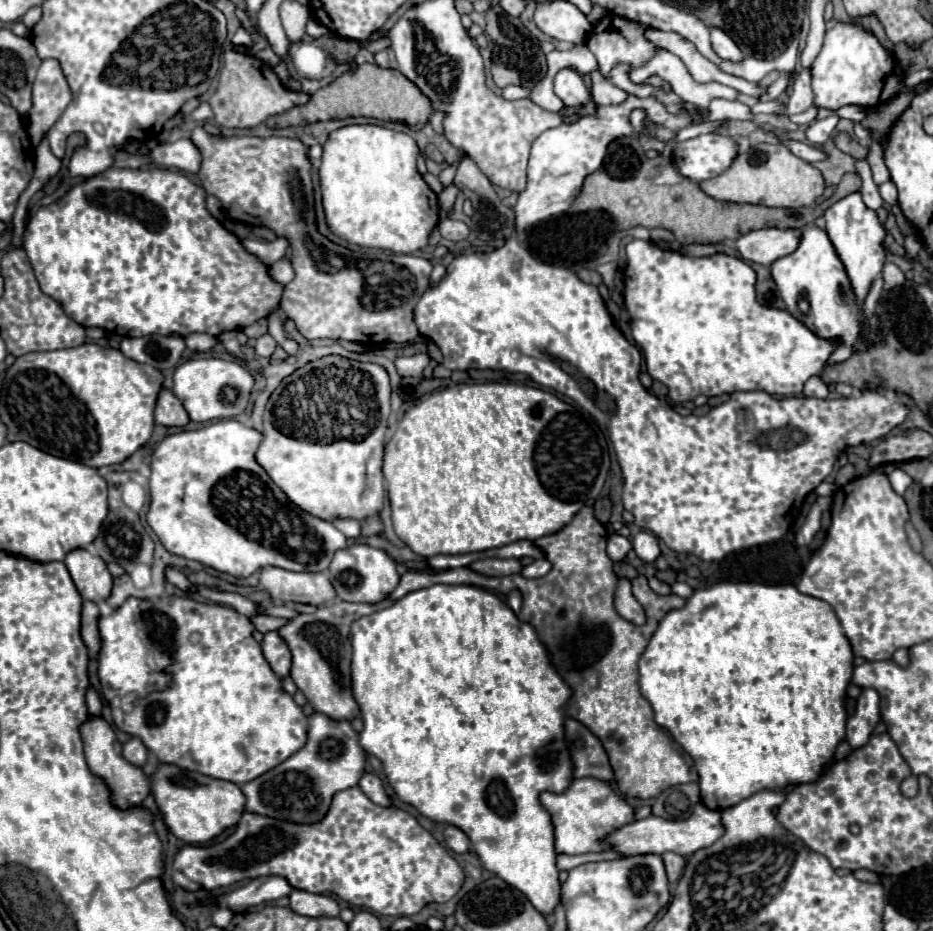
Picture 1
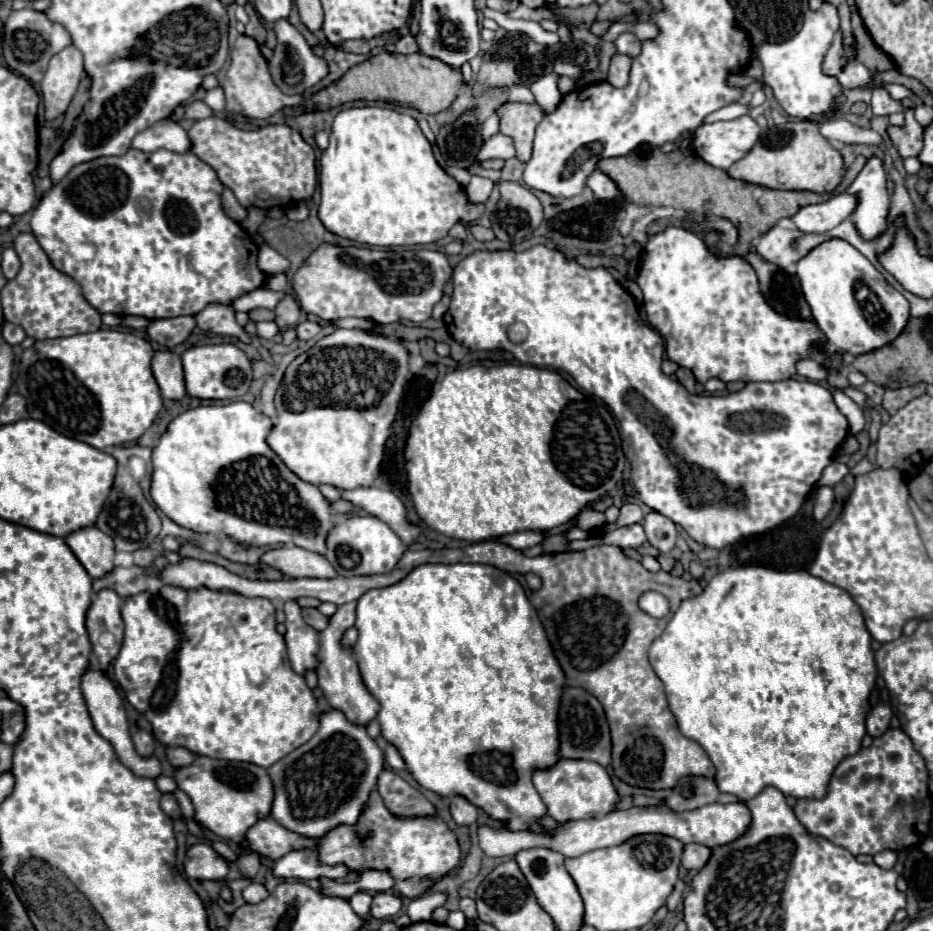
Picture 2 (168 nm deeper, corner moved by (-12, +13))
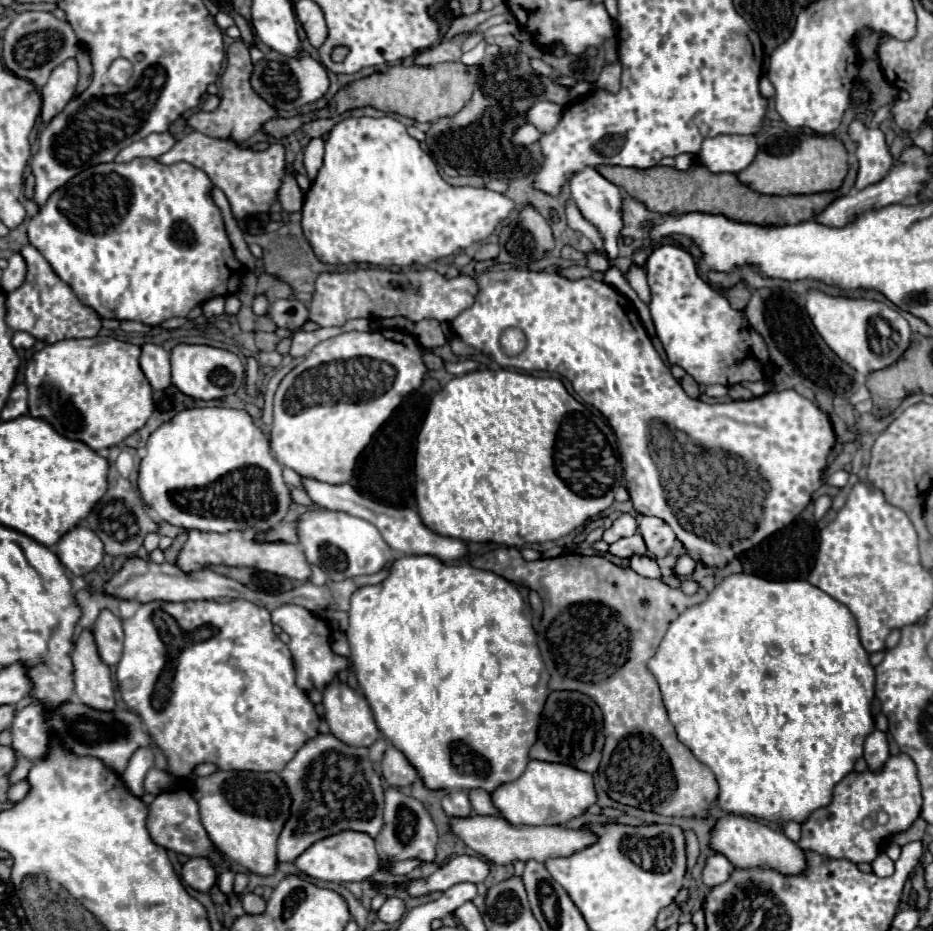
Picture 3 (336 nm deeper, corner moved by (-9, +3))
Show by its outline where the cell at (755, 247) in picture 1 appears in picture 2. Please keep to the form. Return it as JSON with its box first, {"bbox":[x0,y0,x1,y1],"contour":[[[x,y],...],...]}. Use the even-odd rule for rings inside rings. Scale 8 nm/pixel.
{"bbox":[793,193,857,233],"contour":[[[839,193],[823,203],[807,205],[793,217],[793,221],[803,233],[827,233],[841,221],[851,217],[855,205],[857,205],[855,195]]]}

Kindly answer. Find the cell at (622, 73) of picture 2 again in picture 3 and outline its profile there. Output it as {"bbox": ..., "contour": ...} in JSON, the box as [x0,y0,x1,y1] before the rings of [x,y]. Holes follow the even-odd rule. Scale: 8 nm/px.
{"bbox":[596,61,622,93],"contour":[[[618,61],[606,65],[596,81],[596,87],[606,89],[610,93],[618,93],[620,91],[620,71],[622,71],[622,65]]]}

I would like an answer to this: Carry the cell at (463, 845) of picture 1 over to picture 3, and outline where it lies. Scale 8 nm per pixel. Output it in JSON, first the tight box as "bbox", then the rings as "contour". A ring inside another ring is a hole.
{"bbox":[442,791,470,817],"contour":[[[452,791],[442,799],[442,809],[446,811],[448,817],[470,817],[470,801],[466,791]]]}

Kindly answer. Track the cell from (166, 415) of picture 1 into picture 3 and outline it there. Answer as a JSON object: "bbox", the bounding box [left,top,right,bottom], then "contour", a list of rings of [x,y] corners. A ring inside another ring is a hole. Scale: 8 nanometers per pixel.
{"bbox":[140,345,170,391],"contour":[[[142,345],[142,355],[140,355],[140,367],[150,381],[152,389],[164,391],[170,387],[170,355],[160,347],[160,345]]]}

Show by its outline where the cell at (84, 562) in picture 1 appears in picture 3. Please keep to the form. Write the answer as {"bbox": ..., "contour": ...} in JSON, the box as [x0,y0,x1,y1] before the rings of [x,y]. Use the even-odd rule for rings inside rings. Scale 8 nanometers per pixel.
{"bbox":[56,525,104,575],"contour":[[[80,525],[68,531],[56,545],[56,555],[72,575],[88,575],[104,559],[104,547],[94,531]]]}

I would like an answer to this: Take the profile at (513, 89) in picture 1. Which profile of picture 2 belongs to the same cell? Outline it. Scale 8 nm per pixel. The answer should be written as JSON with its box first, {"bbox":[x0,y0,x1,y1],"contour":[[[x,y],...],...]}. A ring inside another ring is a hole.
{"bbox":[507,85,535,103],"contour":[[[514,85],[510,88],[507,101],[509,101],[509,103],[515,103],[515,101],[519,101],[519,103],[533,103],[535,97],[533,97],[533,93],[529,91],[527,85]]]}

